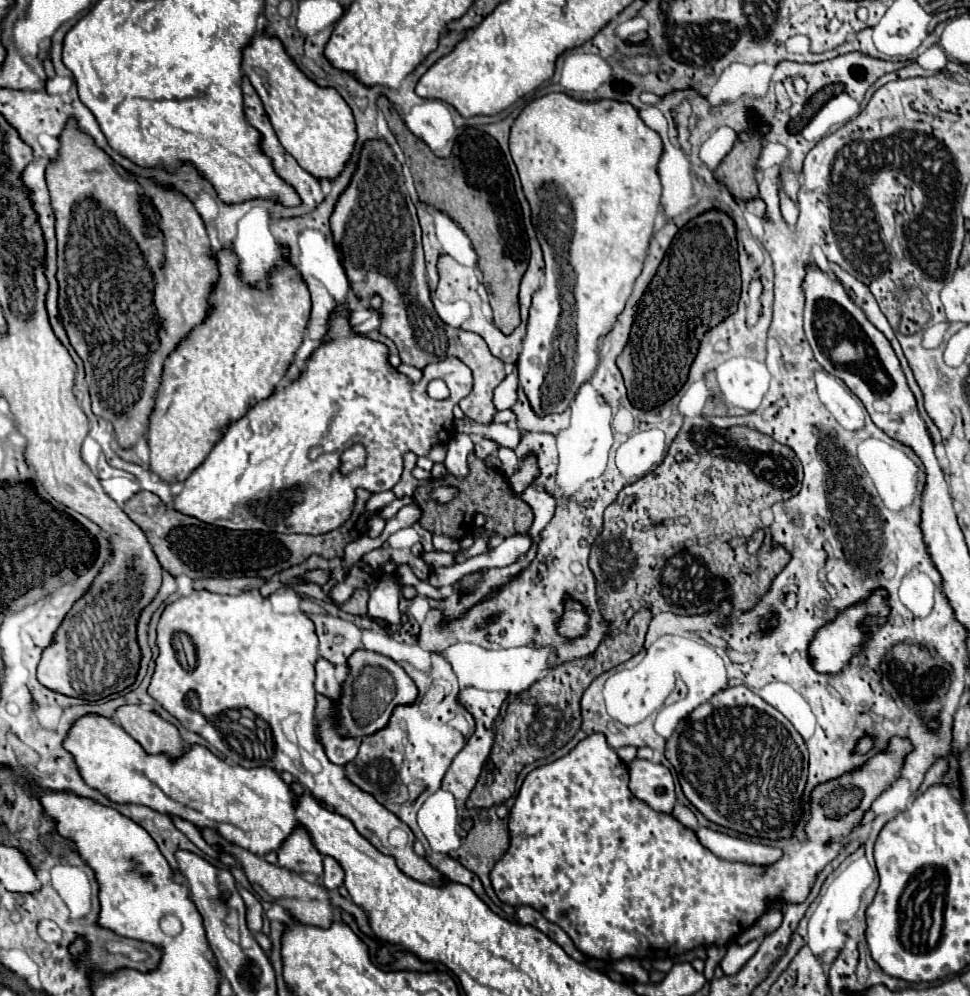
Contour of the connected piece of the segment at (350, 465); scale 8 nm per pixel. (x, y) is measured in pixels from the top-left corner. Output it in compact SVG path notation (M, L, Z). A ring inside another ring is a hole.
M352 445L350 449L346 449L340 455L340 467L338 467L338 471L342 475L348 475L348 473L360 469L364 465L364 461L366 461L366 449L364 449L364 445Z

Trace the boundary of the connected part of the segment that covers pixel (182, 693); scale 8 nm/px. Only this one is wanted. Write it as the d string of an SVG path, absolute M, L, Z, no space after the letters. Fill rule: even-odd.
M252 589L240 595L218 595L210 591L192 591L188 597L180 597L160 617L158 623L158 647L160 657L156 661L156 671L148 693L154 701L158 701L172 717L176 717L188 731L204 737L214 749L218 749L226 761L242 765L246 769L252 767L270 767L274 771L292 773L316 799L332 805L342 817L350 819L358 833L364 835L378 851L396 859L402 873L408 877L428 883L442 885L446 877L434 869L424 855L414 851L416 837L406 823L402 823L394 813L386 807L378 805L374 797L354 789L346 777L342 777L342 767L330 763L322 745L316 739L314 731L314 707L316 707L316 691L314 691L314 665L318 661L318 637L314 633L314 623L306 613L282 615L272 609L270 599L262 597L260 591ZM178 633L190 635L196 645L196 669L192 673L184 671L176 659L176 651L172 647L172 637ZM392 829L402 829L408 833L408 843L398 849L388 843L388 835Z

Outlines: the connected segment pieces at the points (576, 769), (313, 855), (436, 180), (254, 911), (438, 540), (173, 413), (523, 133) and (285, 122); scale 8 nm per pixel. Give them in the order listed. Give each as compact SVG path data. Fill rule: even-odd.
M594 733L590 737L586 737L584 741L580 741L568 755L564 755L562 759L550 763L550 765L544 765L544 767L538 767L534 769L522 783L522 789L516 797L516 803L510 811L510 819L508 819L508 829L510 829L510 847L508 851L504 853L504 857L494 865L494 871L490 871L490 879L492 879L492 887L498 895L498 899L502 903L508 903L512 907L520 907L520 905L530 905L534 907L536 911L540 911L548 921L560 925L566 935L574 941L574 945L586 955L586 957L592 957L592 959L598 959L598 961L618 961L618 959L624 959L624 957L634 957L634 959L670 959L670 957L676 957L676 955L682 955L686 951L692 951L692 949L698 949L698 947L710 947L712 943L716 945L730 945L738 939L738 935L752 927L768 909L774 901L782 901L786 905L792 905L792 903L804 903L818 873L834 859L838 857L838 853L844 849L844 841L848 839L848 835L862 823L864 815L872 809L872 803L884 793L890 789L890 785L900 777L900 769L904 765L904 759L906 755L912 751L912 743L908 737L892 737L888 741L888 747L880 753L876 753L872 759L868 759L862 767L854 769L854 771L848 771L844 773L842 777L836 777L836 779L830 779L830 781L824 781L820 785L814 787L814 791L810 793L810 819L804 827L804 833L806 833L806 843L796 849L796 851L784 851L782 859L772 863L772 865L748 865L748 863L732 863L732 861L724 861L720 857L716 857L710 849L706 849L696 833L688 827L684 827L678 819L674 819L672 815L666 815L666 813L658 813L654 811L650 805L646 805L642 799L634 797L628 789L628 767L626 763L622 763L622 759L616 755L616 751L606 743L606 735L602 733Z
M296 829L278 851L278 865L292 873L322 875L322 855L314 849L310 835L304 829Z
M386 97L378 99L378 107L404 153L404 165L408 165L412 173L418 199L428 207L446 213L472 241L472 247L478 255L478 269L482 271L482 283L488 291L494 325L504 335L510 335L520 325L518 285L528 267L530 247L522 207L518 203L514 179L504 153L490 135L478 129L464 129L456 139L452 155L448 159L438 159L426 143L418 141L406 129L398 113L390 109Z
M240 889L240 897L242 897L244 905L246 905L246 923L248 923L248 929L252 933L258 933L262 929L262 905L256 899L256 895L248 893L246 889Z
M434 535L432 543L434 543L436 551L444 551L444 553L456 553L456 551L460 551L460 543L454 541L454 539L450 539L450 537Z
M222 249L216 259L222 281L218 283L218 289L214 289L214 313L210 313L210 321L206 321L206 325L198 325L198 329L194 329L194 333L190 333L190 337L166 359L156 407L150 415L150 471L168 483L186 481L186 477L222 439L224 431L244 417L256 403L268 399L276 391L280 379L294 361L310 317L308 289L304 281L294 281L294 277L290 277L290 269L286 269L286 265L278 269L278 293L262 301L262 297L254 297L250 289L242 289L242 285L238 285L238 277L234 277L234 261L238 259L230 249Z
M550 93L544 95L530 105L524 107L520 117L514 121L512 131L510 131L510 153L512 159L518 167L522 187L526 193L526 199L532 209L534 217L534 227L538 233L538 241L544 251L544 261L546 261L546 277L542 287L532 295L532 305L530 305L530 317L528 317L528 329L526 337L522 339L518 359L516 359L516 369L518 369L518 383L524 389L530 407L534 409L536 415L544 417L550 413L562 413L570 407L576 391L580 389L582 383L590 381L592 375L596 373L598 367L598 347L600 339L614 327L616 317L622 313L626 299L630 297L632 285L636 277L640 275L644 267L644 259L648 255L648 243L654 233L654 219L658 215L660 207L660 185L658 185L658 157L662 155L662 139L656 131L648 129L644 121L638 117L638 111L630 103L618 103L618 101L592 101L592 103L582 103L576 99L570 99L566 93Z
M258 33L252 39L252 45L244 49L242 71L262 97L264 109L282 147L316 179L334 181L352 159L358 139L354 115L346 101L342 101L334 89L318 89L318 85L314 85L296 65L290 65L290 57L282 53L282 45L270 41L266 33Z

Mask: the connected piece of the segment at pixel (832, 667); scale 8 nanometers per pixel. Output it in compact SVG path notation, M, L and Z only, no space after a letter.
M884 589L874 591L874 595L868 601L846 609L830 625L826 625L818 631L816 639L810 645L810 657L812 657L814 669L818 669L820 673L838 673L838 671L842 671L842 665L846 665L846 661L854 655L854 651L858 651L862 647L862 641L866 641L866 635L860 633L860 621L866 615L874 615L880 621L886 621L888 609L886 609L886 591Z

